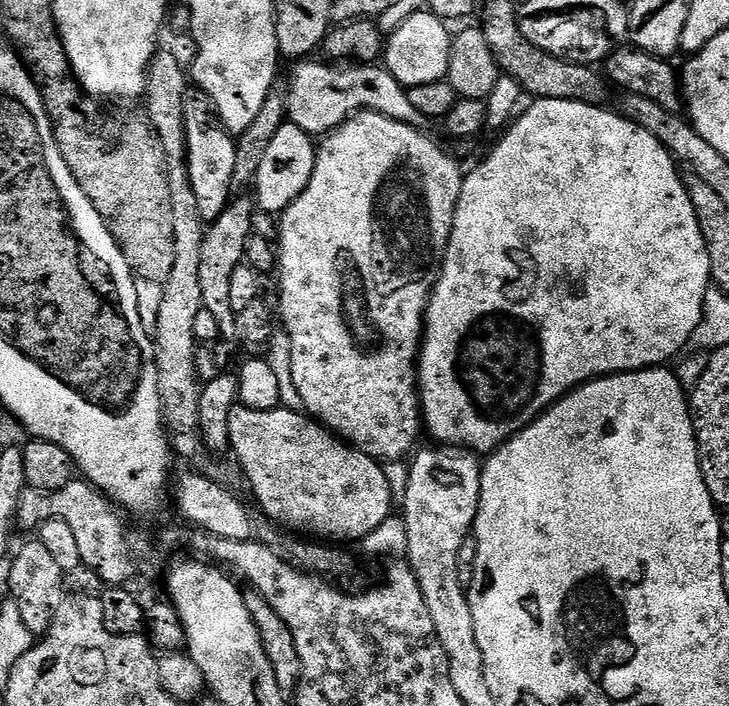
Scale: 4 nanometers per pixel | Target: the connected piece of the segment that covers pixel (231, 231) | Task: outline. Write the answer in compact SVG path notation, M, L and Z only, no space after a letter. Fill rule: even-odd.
M237 195L220 217L207 225L202 238L202 302L204 308L218 318L218 326L224 334L232 334L236 330L236 311L230 306L230 282L234 270L245 263L244 251L248 248L248 239L254 236L253 220L257 211L251 195Z

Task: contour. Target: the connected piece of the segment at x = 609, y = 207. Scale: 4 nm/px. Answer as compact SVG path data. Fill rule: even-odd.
M539 98L531 103L528 109L525 107L515 117L514 123L503 133L505 136L497 142L496 149L472 173L469 171L465 175L440 276L424 311L424 334L418 357L423 427L427 435L429 432L436 439L433 441L437 445L466 448L477 454L495 452L511 436L532 424L556 401L581 384L599 380L601 376L659 368L667 365L667 360L675 361L692 343L694 330L698 330L698 322L702 322L704 299L712 284L710 254L706 250L681 169L662 142L619 111L607 112L607 107L598 104Z

